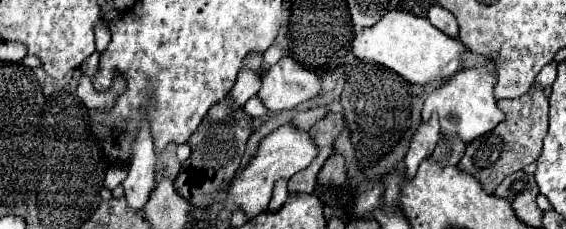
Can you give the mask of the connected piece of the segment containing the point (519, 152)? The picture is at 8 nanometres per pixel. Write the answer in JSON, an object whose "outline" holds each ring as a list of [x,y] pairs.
{"outline":[[[531,89],[519,99],[497,101],[497,107],[505,113],[505,119],[487,135],[471,141],[467,145],[465,157],[459,163],[459,169],[473,175],[489,195],[507,175],[521,171],[529,163],[537,161],[541,155],[543,137],[547,133],[547,97],[541,89]]]}

